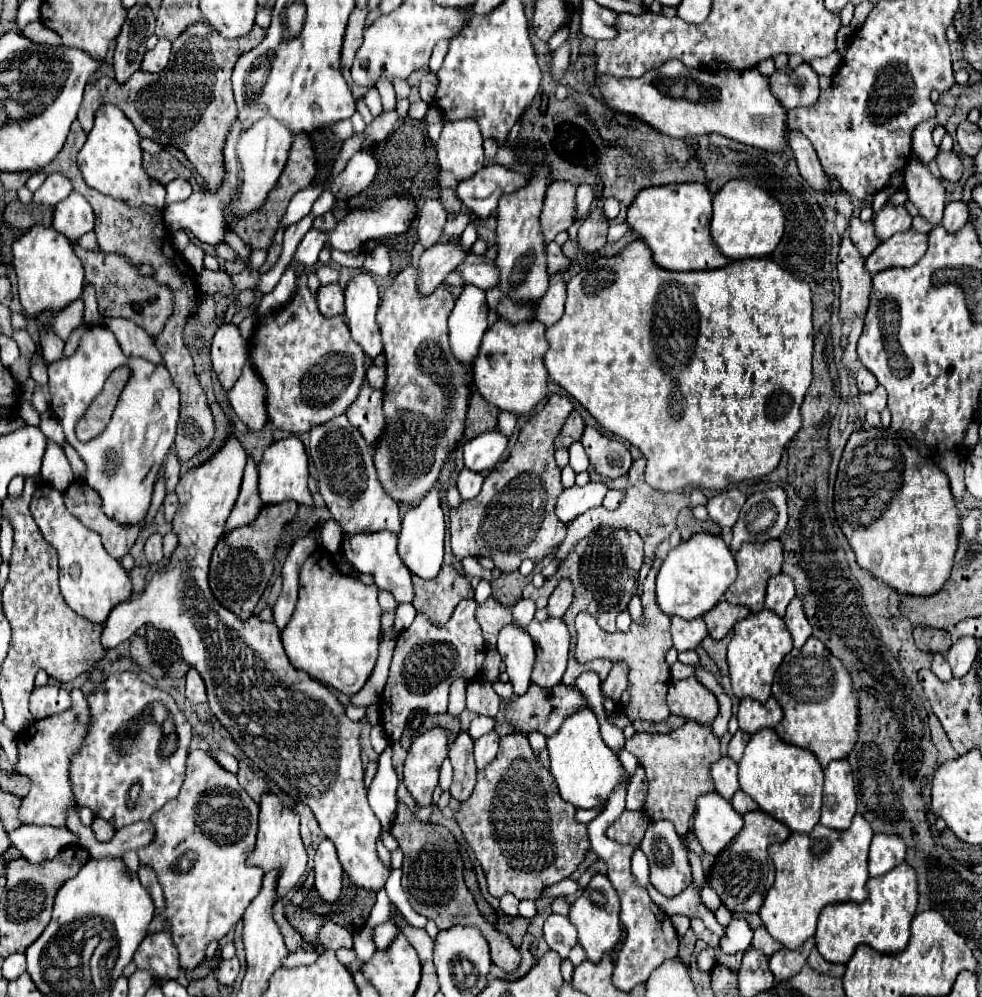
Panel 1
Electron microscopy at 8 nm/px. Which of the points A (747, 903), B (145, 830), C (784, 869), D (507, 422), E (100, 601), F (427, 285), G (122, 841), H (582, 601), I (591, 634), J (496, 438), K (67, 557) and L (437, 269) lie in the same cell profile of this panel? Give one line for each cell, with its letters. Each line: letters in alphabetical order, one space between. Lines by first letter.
A
B G
C
D
E K
F L
H
I
J

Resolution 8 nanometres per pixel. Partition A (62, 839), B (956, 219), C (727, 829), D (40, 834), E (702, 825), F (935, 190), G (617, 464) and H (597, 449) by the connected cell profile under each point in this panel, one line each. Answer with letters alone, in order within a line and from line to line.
A D
B
C E
F
G H

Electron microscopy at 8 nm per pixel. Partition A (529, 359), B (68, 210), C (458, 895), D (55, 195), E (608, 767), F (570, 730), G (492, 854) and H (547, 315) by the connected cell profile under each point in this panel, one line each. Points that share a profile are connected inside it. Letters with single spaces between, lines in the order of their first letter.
A
B
C
D
E F
G
H

